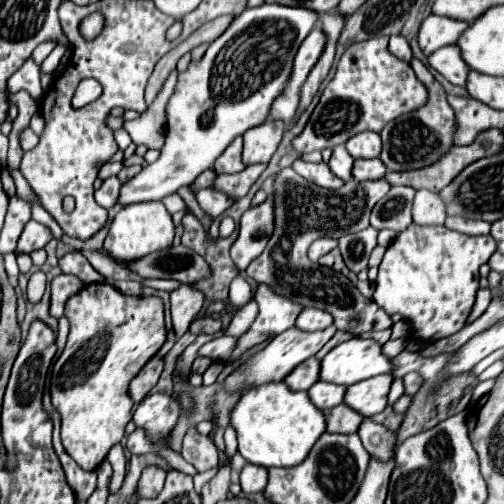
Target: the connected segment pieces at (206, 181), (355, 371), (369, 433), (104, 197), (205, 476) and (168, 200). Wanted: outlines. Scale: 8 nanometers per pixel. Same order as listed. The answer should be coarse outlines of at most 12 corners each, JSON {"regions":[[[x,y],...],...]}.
{"regions":[[[211,169],[201,173],[189,187],[196,194],[211,187],[217,174]],[[351,338],[325,354],[319,380],[347,386],[391,370],[375,340]],[[363,418],[357,436],[373,456],[395,452],[397,432]],[[117,176],[107,178],[95,192],[95,202],[111,208],[117,200],[121,182]],[[219,460],[213,470],[199,472],[193,478],[195,490],[201,492],[201,486],[213,478],[223,462]],[[177,193],[162,201],[171,215],[187,208]]]}

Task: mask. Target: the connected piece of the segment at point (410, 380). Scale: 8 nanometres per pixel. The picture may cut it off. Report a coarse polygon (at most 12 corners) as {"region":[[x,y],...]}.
{"region":[[418,373],[403,376],[405,394],[415,394],[423,384]]}

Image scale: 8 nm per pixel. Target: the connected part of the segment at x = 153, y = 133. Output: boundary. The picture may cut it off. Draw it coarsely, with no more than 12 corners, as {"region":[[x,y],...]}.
{"region":[[177,68],[163,82],[153,106],[123,128],[135,144],[163,146],[165,104],[177,82]]}

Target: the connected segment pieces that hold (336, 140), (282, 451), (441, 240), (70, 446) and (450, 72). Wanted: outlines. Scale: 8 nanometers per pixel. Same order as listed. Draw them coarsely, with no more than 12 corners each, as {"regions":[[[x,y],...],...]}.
{"regions":[[[387,36],[349,46],[293,148],[305,154],[421,108]],[[281,382],[249,388],[229,412],[257,466],[305,460],[325,416]],[[411,224],[373,300],[419,342],[465,326],[493,236]],[[103,282],[65,302],[51,370],[61,442],[95,470],[129,382],[165,342],[163,300]],[[457,46],[429,54],[429,66],[455,86],[465,86],[469,70]]]}

